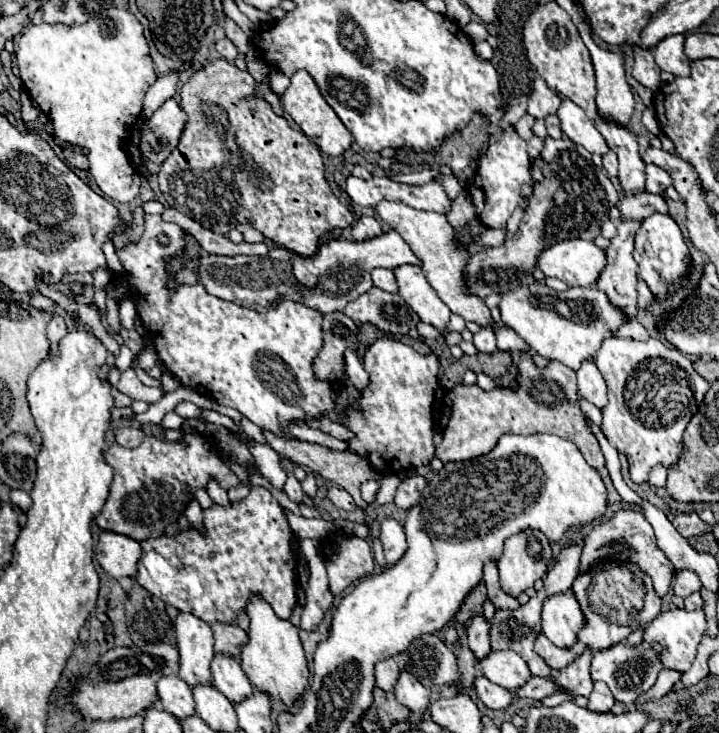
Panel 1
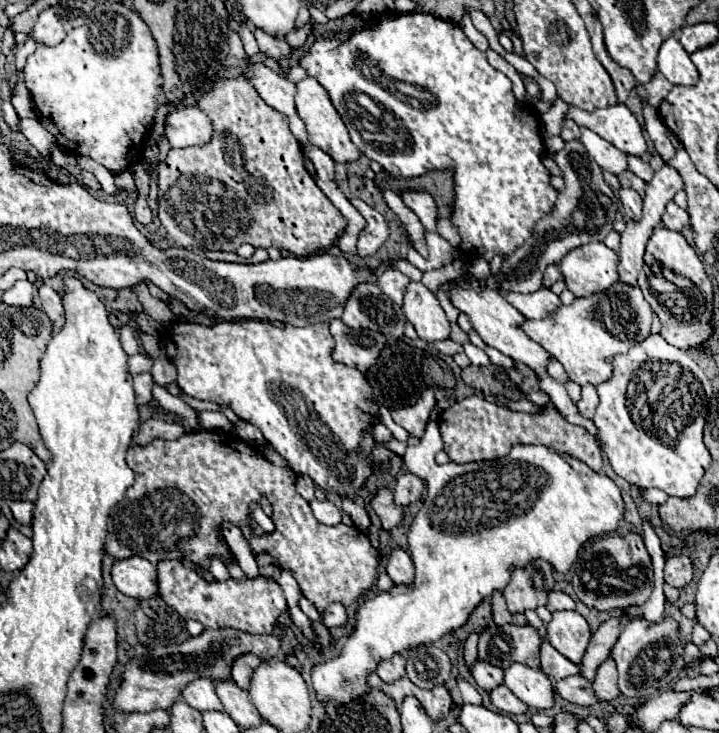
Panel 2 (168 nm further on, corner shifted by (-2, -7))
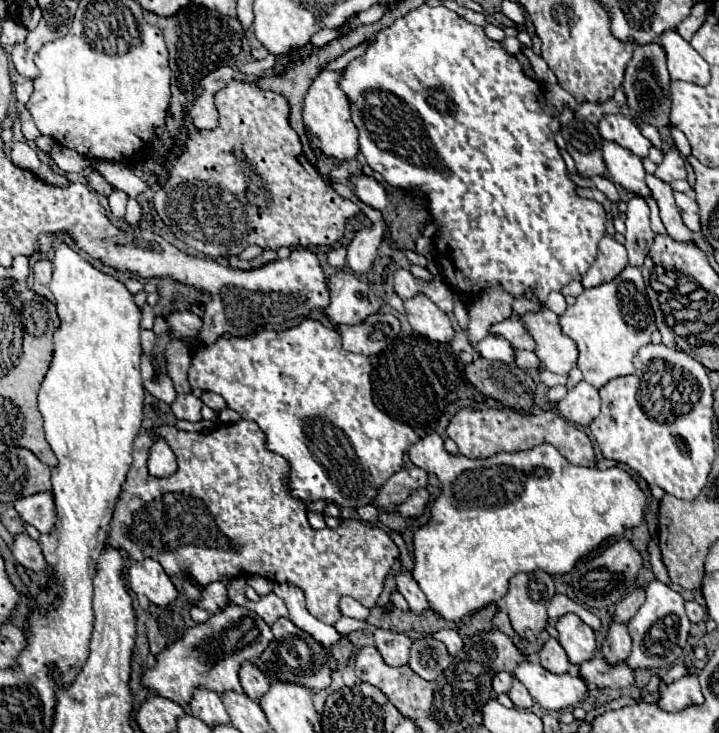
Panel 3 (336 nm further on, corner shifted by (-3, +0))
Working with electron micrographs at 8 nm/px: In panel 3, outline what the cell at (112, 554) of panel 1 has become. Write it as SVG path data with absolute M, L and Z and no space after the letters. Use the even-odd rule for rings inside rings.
M155 559L131 563L127 569L129 589L137 595L145 595L157 607L165 607L177 599L177 589L171 577Z

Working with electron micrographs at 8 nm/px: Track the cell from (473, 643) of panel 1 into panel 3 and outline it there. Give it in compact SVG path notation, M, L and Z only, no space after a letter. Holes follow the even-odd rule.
M505 671L497 673L497 675L493 677L493 689L495 689L495 693L497 693L497 695L501 695L501 693L509 693L509 689L511 689L511 681L513 681L513 677L511 677L509 673L505 673Z

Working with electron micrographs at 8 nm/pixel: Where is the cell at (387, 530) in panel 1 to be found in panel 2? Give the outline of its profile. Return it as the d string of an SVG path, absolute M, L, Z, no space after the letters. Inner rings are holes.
M400 546L392 548L392 552L388 556L386 572L390 574L394 584L410 584L414 578L414 566L412 566L410 554Z

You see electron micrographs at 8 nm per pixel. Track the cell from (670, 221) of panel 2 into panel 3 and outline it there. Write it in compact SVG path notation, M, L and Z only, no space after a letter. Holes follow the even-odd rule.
M675 193L675 201L677 201L677 207L679 207L679 213L685 221L685 225L691 229L691 231L701 231L701 225L699 225L699 207L695 203L695 199L687 197L685 193Z

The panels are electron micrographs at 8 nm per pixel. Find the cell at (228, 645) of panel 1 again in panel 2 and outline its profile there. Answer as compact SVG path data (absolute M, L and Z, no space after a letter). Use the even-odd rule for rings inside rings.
M242 654L238 656L234 662L232 662L232 680L248 690L248 684L250 684L250 676L254 672L254 668L260 664L260 658L254 656L254 654Z

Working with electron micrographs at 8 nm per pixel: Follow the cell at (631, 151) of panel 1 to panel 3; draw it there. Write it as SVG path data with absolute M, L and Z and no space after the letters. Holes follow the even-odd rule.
M639 197L629 199L625 219L625 249L629 253L629 265L643 267L643 261L655 239L655 233L649 225L649 207L645 201Z

